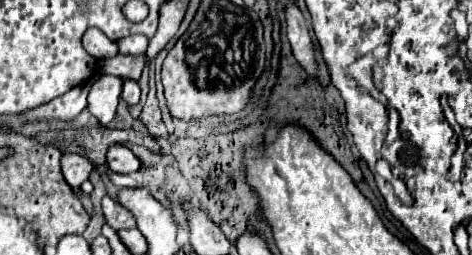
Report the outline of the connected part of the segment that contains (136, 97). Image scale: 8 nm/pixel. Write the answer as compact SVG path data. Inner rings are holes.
M126 79L124 81L124 99L128 105L136 105L139 102L141 95L141 89L139 84L132 79Z

